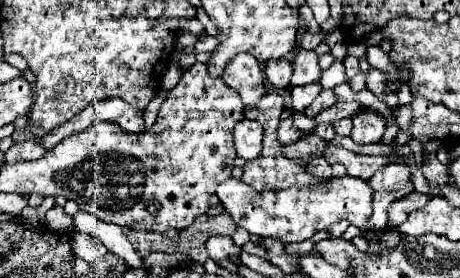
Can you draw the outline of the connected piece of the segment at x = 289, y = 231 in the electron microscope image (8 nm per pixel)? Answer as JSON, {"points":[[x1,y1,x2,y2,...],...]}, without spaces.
{"points":[[329,177,307,187,289,189,265,189,255,191,241,179,227,179,217,187,217,197,221,199,225,211,237,221,239,227,247,229,257,237,273,237,283,243,305,241,313,233,329,229,333,223,347,219,359,229,365,229,365,217,369,217,371,189,369,183,359,177]]}

